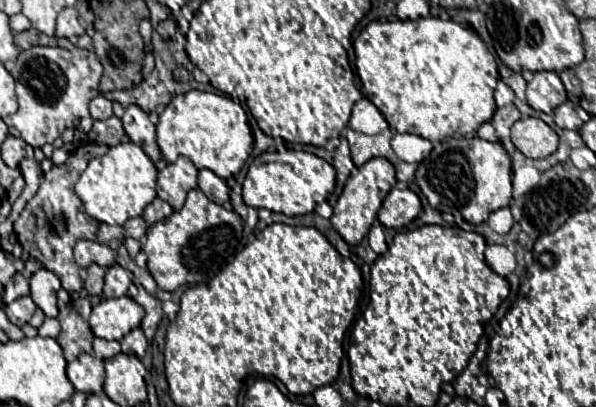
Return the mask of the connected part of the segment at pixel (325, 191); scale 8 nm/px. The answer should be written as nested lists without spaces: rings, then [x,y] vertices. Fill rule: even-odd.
[[[286,149],[284,152],[265,152],[249,166],[243,182],[243,202],[253,208],[267,208],[285,216],[303,216],[315,210],[315,206],[331,196],[335,190],[335,168],[323,158],[303,152]]]

